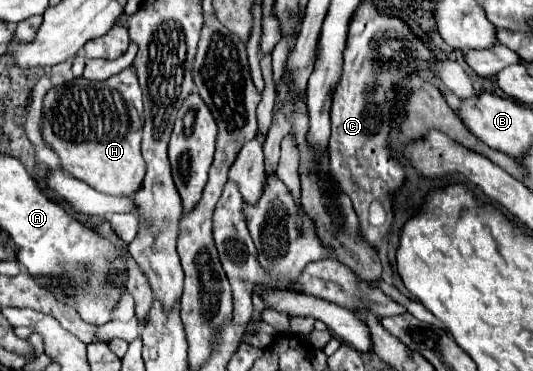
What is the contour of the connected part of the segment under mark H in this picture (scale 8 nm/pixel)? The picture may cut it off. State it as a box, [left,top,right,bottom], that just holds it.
[43,68,145,196]

